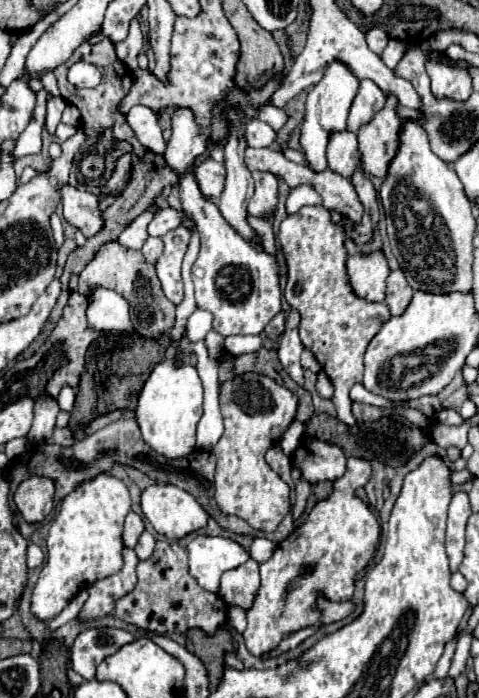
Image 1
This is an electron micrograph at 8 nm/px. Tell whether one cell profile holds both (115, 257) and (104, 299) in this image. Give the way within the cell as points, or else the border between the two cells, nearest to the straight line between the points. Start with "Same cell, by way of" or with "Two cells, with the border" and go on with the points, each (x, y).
Two cells, with the border (88, 298), (94, 290), (100, 288), (110, 289), (116, 291), (118, 294), (121, 294), (128, 301), (129, 315), (131, 325), (133, 326), (133, 330)

